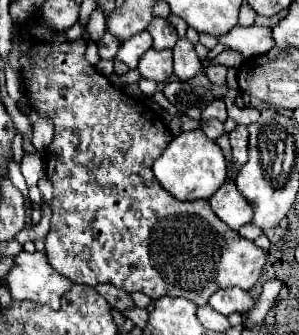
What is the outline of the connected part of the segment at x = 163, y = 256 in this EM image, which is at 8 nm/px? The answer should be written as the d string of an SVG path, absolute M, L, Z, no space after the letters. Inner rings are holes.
M30 20L28 24L16 28L22 44L22 58L20 58L20 70L22 70L22 82L24 82L24 90L28 96L30 106L34 106L40 114L48 114L54 120L54 140L52 144L46 148L46 176L50 176L52 186L54 186L54 198L52 198L52 228L46 236L46 256L50 260L50 264L64 274L66 278L70 278L74 284L86 284L86 286L96 286L96 284L112 284L116 288L122 288L126 292L144 292L146 296L150 296L152 300L162 298L162 296L180 296L186 298L190 302L194 302L196 306L204 306L208 304L208 298L220 290L220 288L242 288L242 290L250 290L256 282L258 276L262 272L264 266L264 252L250 240L244 240L238 232L234 232L232 228L224 226L224 222L220 222L220 218L216 218L216 214L212 214L208 200L194 200L194 202L180 202L176 198L172 198L154 178L152 174L152 162L164 152L164 148L170 144L172 136L168 126L156 118L152 112L144 112L150 110L144 102L130 98L128 94L120 92L118 88L114 88L114 84L102 76L90 62L84 60L84 50L86 50L86 40L74 40L68 42L64 38L64 34L52 34L52 30L40 30L40 24L36 24L36 20Z

